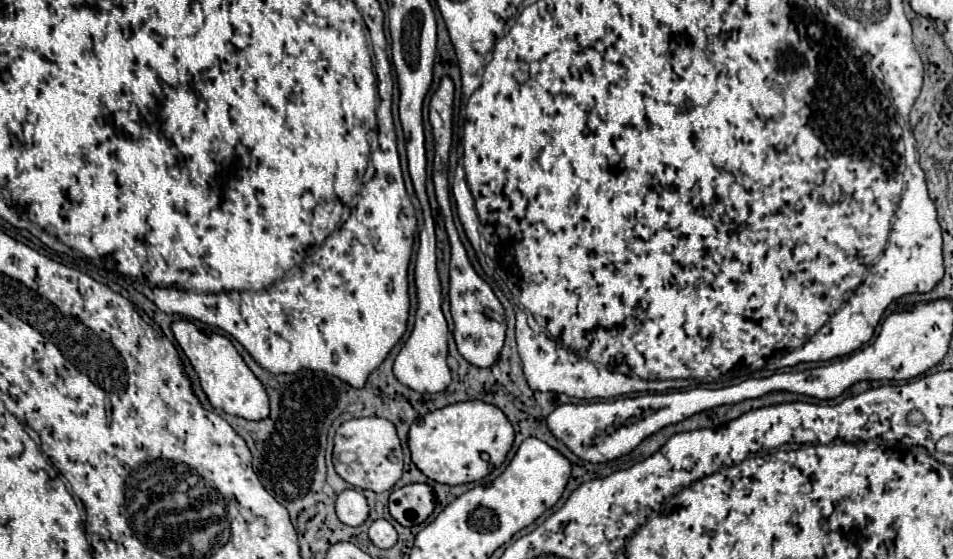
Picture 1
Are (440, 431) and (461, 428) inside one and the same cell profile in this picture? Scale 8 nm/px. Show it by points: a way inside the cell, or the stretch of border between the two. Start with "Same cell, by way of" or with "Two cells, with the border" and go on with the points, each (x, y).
Same cell, by way of (456, 437)

